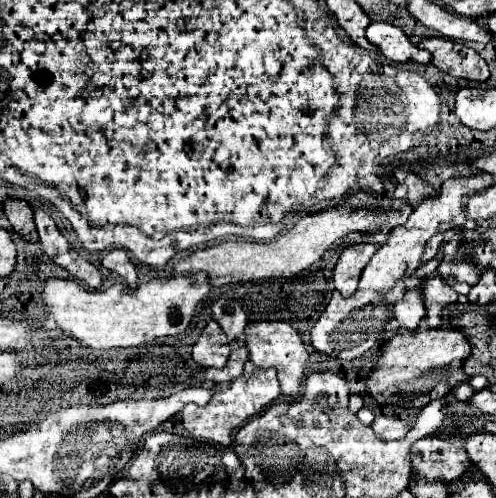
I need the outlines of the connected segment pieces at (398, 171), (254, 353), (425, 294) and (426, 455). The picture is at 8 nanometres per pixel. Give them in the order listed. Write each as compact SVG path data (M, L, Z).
M400 167L396 168L393 174L398 184L407 188L408 203L417 207L423 198L434 197L437 193L413 171L407 171Z
M260 321L260 323L250 323L246 335L248 335L246 347L250 349L250 361L262 369L274 367L278 373L280 387L282 387L282 395L292 401L300 399L302 397L300 385L304 381L304 369L306 369L306 361L310 353L300 341L296 329L284 321Z
M430 277L430 279L426 279L426 285L422 289L422 299L424 299L426 309L428 309L428 317L424 321L426 327L428 329L440 329L444 309L448 305L458 303L458 293L452 287L444 285L438 277Z
M424 437L412 445L412 475L424 475L424 479L456 481L464 473L472 471L474 463L468 457L464 439L436 439Z

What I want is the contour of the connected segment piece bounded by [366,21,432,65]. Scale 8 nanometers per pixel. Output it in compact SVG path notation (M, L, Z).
M384 21L372 23L366 31L366 37L370 43L378 47L378 51L384 57L388 57L394 63L414 61L414 63L428 65L432 61L432 55L428 51L422 51L416 45L412 45L410 39L404 35L404 31L390 23L384 23Z

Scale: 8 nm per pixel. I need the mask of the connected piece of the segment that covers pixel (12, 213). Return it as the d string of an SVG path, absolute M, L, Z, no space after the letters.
M8 199L4 203L4 213L6 213L8 221L12 223L14 231L24 241L30 241L30 243L36 243L38 241L38 231L34 227L34 213L32 213L32 207L26 201Z

